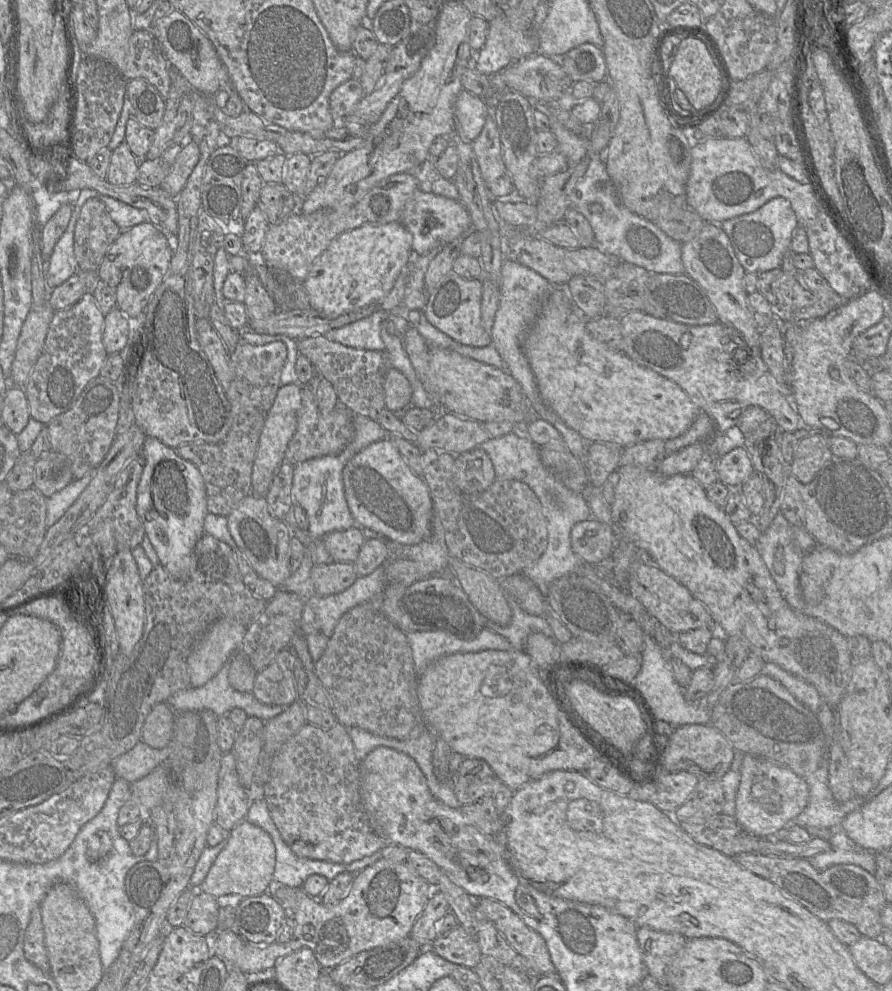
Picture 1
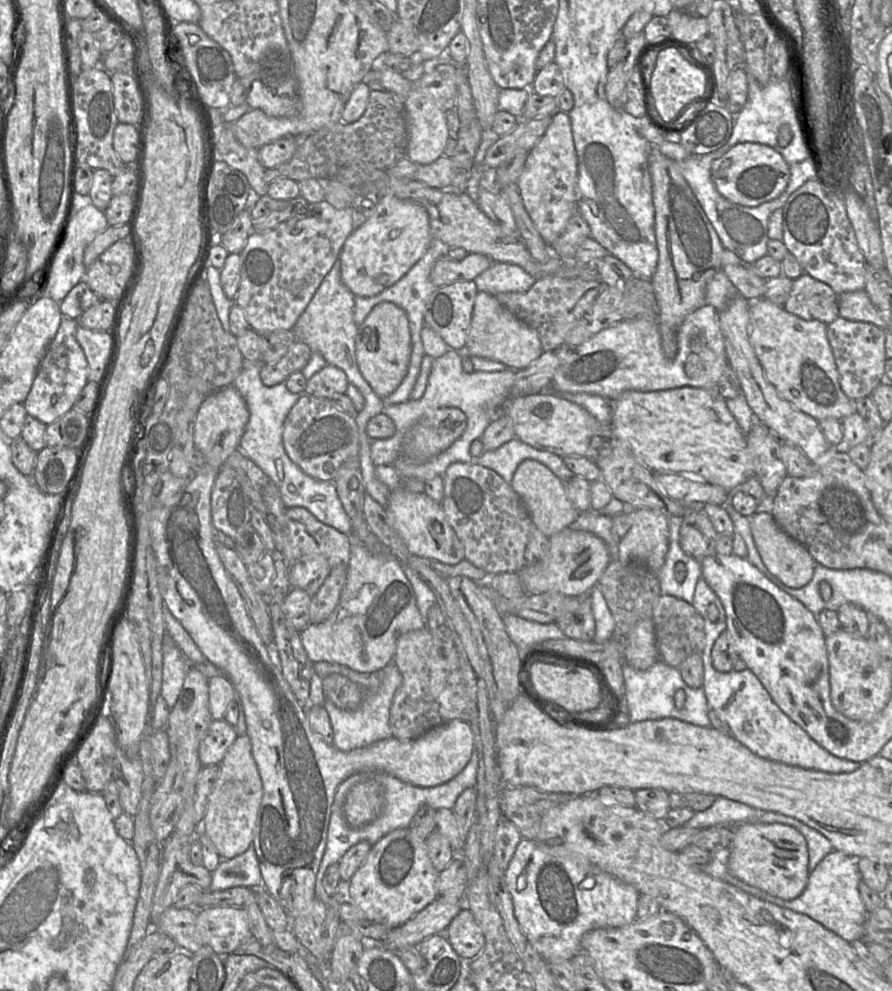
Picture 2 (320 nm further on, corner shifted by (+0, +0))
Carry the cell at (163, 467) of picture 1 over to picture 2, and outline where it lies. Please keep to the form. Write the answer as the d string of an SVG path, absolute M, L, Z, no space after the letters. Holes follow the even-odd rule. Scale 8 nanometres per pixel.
M233 386L214 391L201 404L194 426L195 447L204 455L203 467L190 477L184 492L171 497L163 507L151 511L150 536L157 562L157 582L163 600L192 637L202 654L221 669L233 684L244 708L247 731L263 786L263 797L254 828L255 849L263 888L281 905L290 920L297 918L315 898L316 874L323 857L332 805L338 786L354 774L386 773L416 787L434 787L458 775L471 759L474 736L470 724L452 720L428 730L412 741L388 738L367 747L341 752L328 745L310 727L304 708L282 676L277 659L264 644L248 615L245 602L227 574L215 548L211 493L227 458L239 448L250 413L240 392Z

